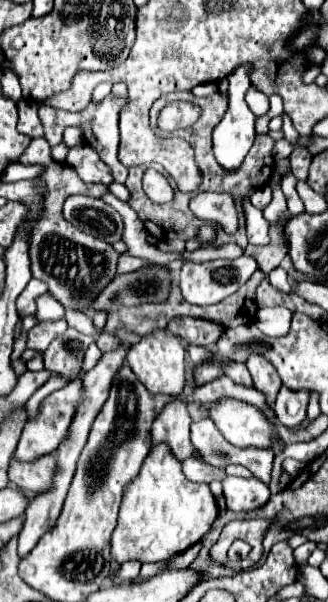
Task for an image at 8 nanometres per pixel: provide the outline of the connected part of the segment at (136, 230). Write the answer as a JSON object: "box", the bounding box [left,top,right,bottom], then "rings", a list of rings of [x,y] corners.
{"box":[101,192,173,265],"rings":[[[105,192],[101,196],[101,200],[113,208],[117,208],[117,212],[123,216],[125,220],[125,232],[123,232],[123,240],[127,242],[127,248],[129,248],[129,254],[137,256],[137,258],[145,258],[145,260],[151,260],[151,262],[166,265],[173,261],[171,258],[171,252],[162,252],[156,246],[149,246],[145,242],[147,238],[147,232],[143,230],[141,226],[141,220],[137,218],[137,212],[121,202],[117,196],[113,196],[111,192]]]}

